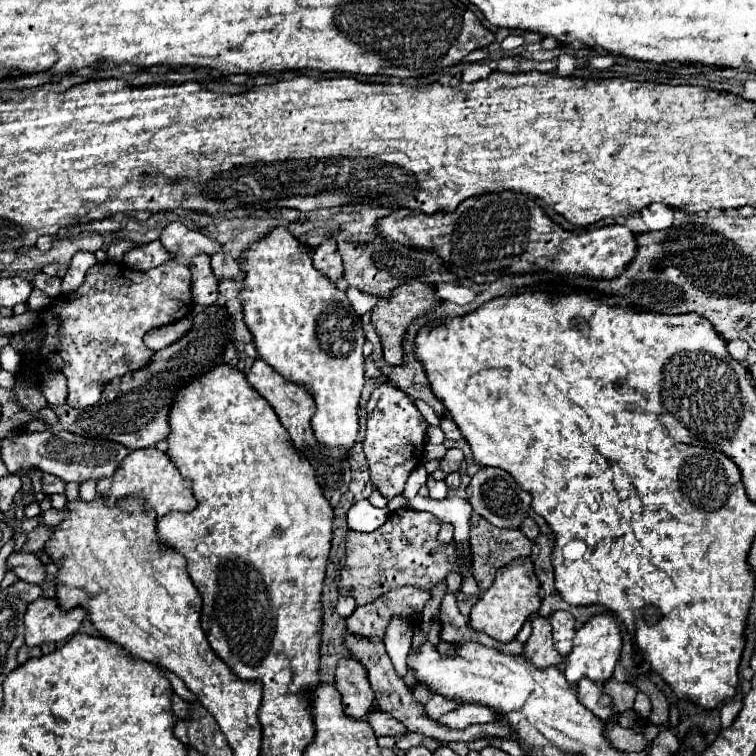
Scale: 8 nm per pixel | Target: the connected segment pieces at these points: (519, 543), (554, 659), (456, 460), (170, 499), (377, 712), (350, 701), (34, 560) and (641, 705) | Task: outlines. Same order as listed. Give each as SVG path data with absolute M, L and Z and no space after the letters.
M472 515L472 525L470 525L470 545L472 545L472 553L474 553L474 561L472 561L472 569L474 569L474 579L478 583L478 587L482 591L486 591L492 581L494 581L494 573L508 565L512 559L518 557L530 557L532 553L532 541L526 539L520 529L498 529L494 525L490 525L488 521L484 521L480 515Z
M536 617L532 621L532 633L524 643L522 655L538 669L558 667L562 663L562 655L556 653L552 645L552 627L546 617Z
M448 449L448 453L444 455L444 459L442 459L442 463L440 463L440 469L438 469L436 473L432 473L431 476L435 480L444 480L444 477L446 477L448 473L452 473L452 471L458 469L462 457L464 457L464 455L462 455L460 449Z
M156 447L138 449L138 451L128 453L124 457L124 461L120 463L120 467L116 469L114 477L100 479L100 483L96 483L96 491L108 507L118 505L118 501L122 501L124 497L142 495L144 507L148 511L154 511L156 517L164 517L170 511L188 513L188 511L194 511L194 507L196 507L196 499L194 499L192 491L182 485L182 475L180 475L178 467L170 461L170 457L164 451L158 451Z
M376 707L366 715L366 721L370 723L376 737L380 737L380 735L398 737L400 733L406 733L406 729L400 721L396 721L388 711L382 711L382 709L376 709Z
M340 657L336 665L336 689L342 693L342 705L350 717L362 719L374 707L366 669L354 657Z
M12 553L8 557L10 569L28 583L44 583L46 579L46 565L38 559L36 553Z
M638 691L638 695L636 695L634 711L638 713L638 717L648 717L650 715L650 699L642 691Z

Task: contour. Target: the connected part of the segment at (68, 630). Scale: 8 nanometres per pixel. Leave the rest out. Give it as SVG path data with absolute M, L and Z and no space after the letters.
M36 599L28 605L24 625L26 625L26 645L42 645L48 641L60 643L80 629L86 611L80 607L62 609L56 599Z

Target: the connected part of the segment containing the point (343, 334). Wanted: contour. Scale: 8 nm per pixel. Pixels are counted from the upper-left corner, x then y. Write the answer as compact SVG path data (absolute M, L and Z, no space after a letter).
M274 229L248 251L244 251L244 321L254 335L254 345L260 359L274 367L286 381L306 387L314 397L316 413L312 417L312 429L316 441L324 447L340 447L350 451L358 433L358 401L364 387L364 333L360 317L354 313L346 293L342 293L332 281L318 273L312 265L310 251L286 229Z

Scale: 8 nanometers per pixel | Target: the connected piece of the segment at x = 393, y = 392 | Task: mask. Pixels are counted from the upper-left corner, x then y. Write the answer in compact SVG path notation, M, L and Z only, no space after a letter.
M384 383L372 391L368 401L368 423L364 437L364 455L370 465L370 477L374 487L386 497L392 499L404 491L406 479L416 465L424 459L428 423L420 415L414 401L400 389Z

